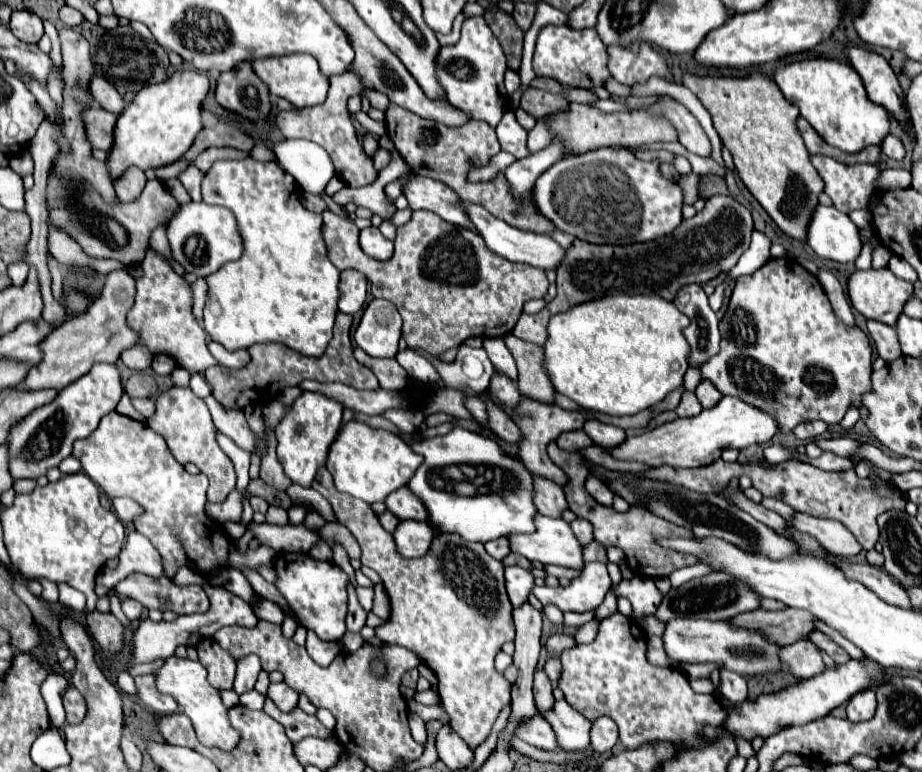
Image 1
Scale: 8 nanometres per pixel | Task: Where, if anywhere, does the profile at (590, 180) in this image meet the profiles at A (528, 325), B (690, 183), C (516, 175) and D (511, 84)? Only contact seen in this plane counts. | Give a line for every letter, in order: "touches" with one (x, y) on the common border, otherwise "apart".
A: touches (627, 243)
B: touches (681, 191)
C: touches (544, 171)
D: apart

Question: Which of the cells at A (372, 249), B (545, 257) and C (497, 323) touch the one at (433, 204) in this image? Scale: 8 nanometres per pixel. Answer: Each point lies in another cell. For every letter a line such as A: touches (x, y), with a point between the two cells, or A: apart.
A: apart
B: touches (465, 215)
C: touches (445, 220)

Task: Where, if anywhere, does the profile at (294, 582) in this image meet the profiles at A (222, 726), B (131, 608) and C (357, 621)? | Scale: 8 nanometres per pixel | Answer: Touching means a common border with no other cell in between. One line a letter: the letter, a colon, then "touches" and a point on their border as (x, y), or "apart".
A: apart
B: apart
C: touches (347, 605)

